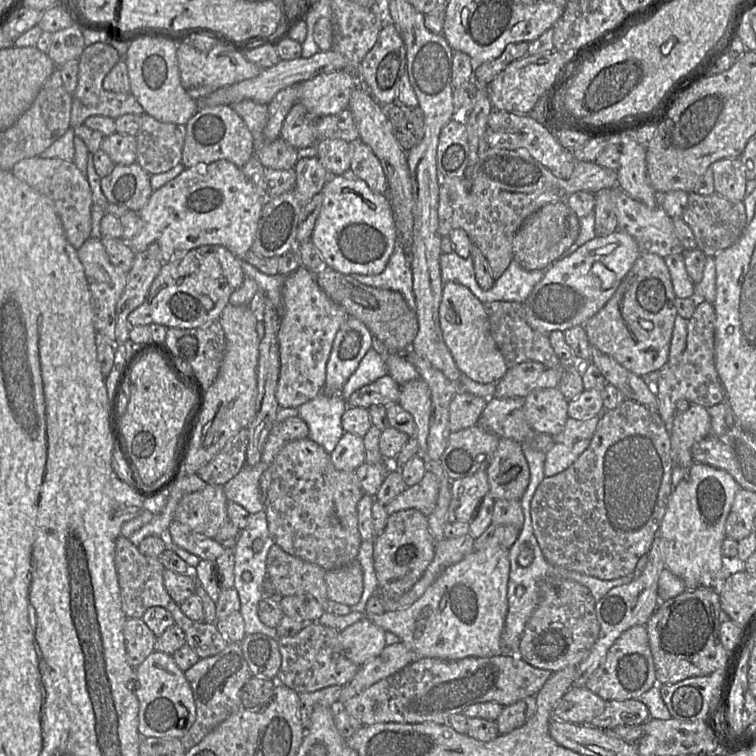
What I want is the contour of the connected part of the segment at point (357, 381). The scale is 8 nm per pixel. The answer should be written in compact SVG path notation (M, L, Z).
M370 348L343 385L340 396L346 401L356 390L387 374L386 356Z

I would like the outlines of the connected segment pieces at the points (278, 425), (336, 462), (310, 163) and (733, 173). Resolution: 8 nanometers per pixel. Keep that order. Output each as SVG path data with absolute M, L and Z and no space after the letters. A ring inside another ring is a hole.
M300 417L275 422L264 444L260 462L272 465L281 449L291 441L308 438L308 426Z
M345 432L330 454L334 467L342 471L355 471L365 462L363 437Z
M318 157L299 158L295 166L296 183L294 192L301 204L321 193L330 175Z
M739 158L721 159L711 165L715 194L730 200L743 201L747 196L747 179Z

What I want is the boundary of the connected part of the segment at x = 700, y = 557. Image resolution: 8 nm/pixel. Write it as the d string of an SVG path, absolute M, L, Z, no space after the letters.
M693 462L686 469L685 477L673 488L659 528L659 551L664 567L677 576L687 590L717 587L729 574L736 572L737 567L723 557L721 548L726 538L725 523L739 489L739 484L728 472L698 462Z

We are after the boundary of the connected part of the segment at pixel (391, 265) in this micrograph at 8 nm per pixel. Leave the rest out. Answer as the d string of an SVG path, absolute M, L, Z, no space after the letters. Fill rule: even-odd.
M396 246L380 274L353 277L364 285L401 293L407 304L415 309L410 257L403 247Z

